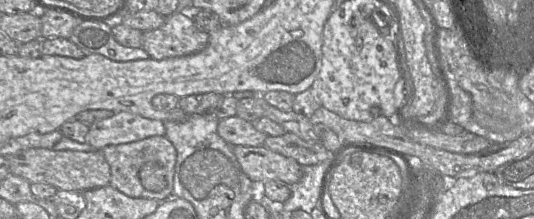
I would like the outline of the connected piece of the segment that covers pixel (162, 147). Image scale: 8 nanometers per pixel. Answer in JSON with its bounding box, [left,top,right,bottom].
[102,136,177,202]

